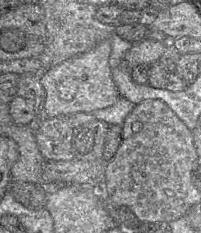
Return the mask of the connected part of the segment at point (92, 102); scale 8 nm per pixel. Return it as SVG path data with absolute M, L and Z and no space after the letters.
M111 38L93 49L55 65L41 75L45 90L43 115L46 117L69 116L74 113L93 113L113 105L120 97L110 66Z

